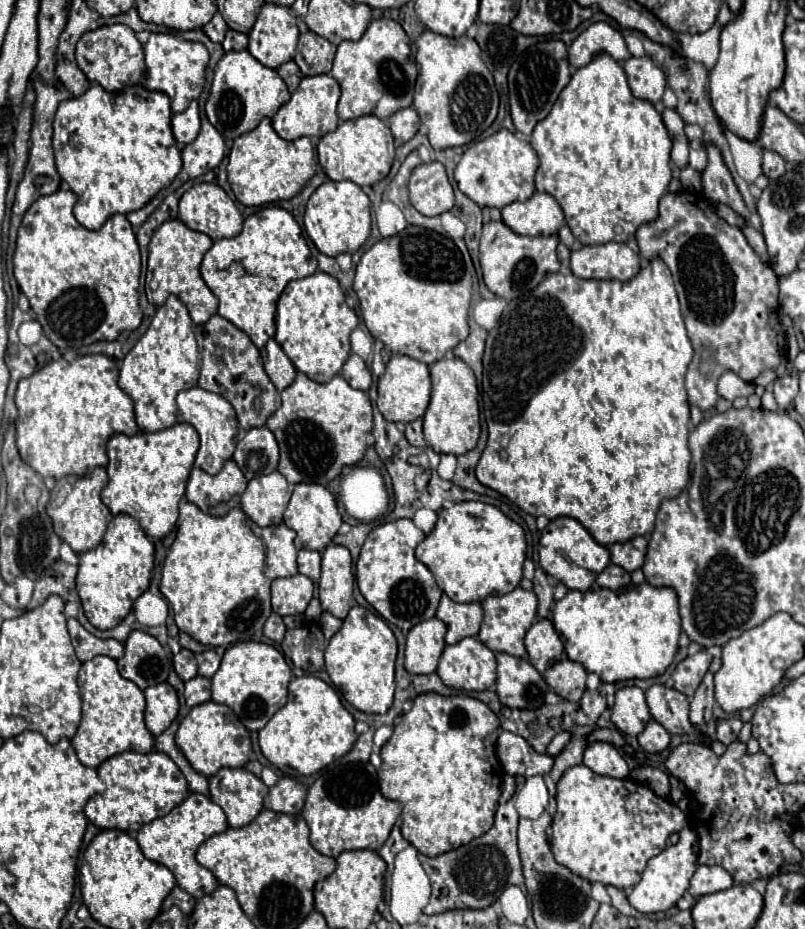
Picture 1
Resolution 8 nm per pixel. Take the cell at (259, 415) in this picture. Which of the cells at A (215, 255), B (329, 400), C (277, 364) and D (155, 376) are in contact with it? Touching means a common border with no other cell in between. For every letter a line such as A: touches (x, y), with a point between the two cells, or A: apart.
A: touches (239, 329)
B: touches (275, 410)
C: touches (267, 373)
D: touches (198, 352)

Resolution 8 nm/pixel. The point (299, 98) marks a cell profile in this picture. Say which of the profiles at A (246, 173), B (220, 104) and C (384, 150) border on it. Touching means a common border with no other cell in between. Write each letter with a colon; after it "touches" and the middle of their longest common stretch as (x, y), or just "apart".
A: touches (287, 139)
B: touches (281, 105)
C: touches (329, 131)

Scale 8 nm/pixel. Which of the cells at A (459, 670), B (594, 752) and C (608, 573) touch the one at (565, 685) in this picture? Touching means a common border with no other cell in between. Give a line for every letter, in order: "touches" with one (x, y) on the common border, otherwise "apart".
A: apart
B: apart
C: apart

